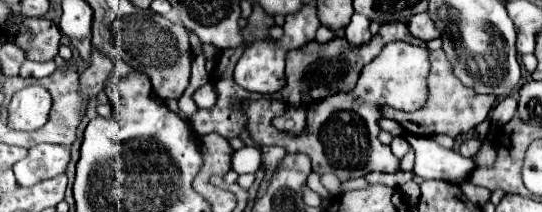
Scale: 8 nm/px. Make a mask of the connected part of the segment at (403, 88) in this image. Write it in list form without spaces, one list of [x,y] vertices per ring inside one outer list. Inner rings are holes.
[[[403,41],[389,43],[383,51],[361,71],[359,83],[353,91],[333,95],[307,111],[307,129],[301,135],[289,135],[273,129],[273,107],[279,107],[279,101],[259,99],[247,101],[243,105],[243,113],[249,117],[247,131],[255,143],[265,145],[281,145],[287,153],[307,153],[313,163],[313,171],[317,175],[333,173],[341,181],[365,177],[371,171],[379,173],[395,173],[399,169],[399,159],[391,153],[389,145],[379,141],[379,119],[381,107],[391,107],[412,112],[427,103],[429,87],[429,51],[423,47],[415,47]]]

